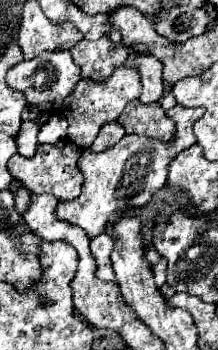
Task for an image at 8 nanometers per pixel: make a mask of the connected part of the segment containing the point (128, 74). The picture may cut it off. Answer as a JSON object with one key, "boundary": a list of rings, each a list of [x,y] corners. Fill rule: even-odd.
{"boundary":[[[120,67],[112,73],[112,77],[104,83],[94,83],[94,81],[86,81],[82,79],[76,89],[72,91],[72,95],[68,95],[64,99],[64,105],[62,105],[62,115],[68,119],[70,127],[68,127],[68,137],[82,149],[88,149],[100,127],[110,123],[110,121],[116,121],[122,113],[122,109],[132,101],[132,99],[138,99],[140,97],[140,73],[134,69],[134,67]]]}

